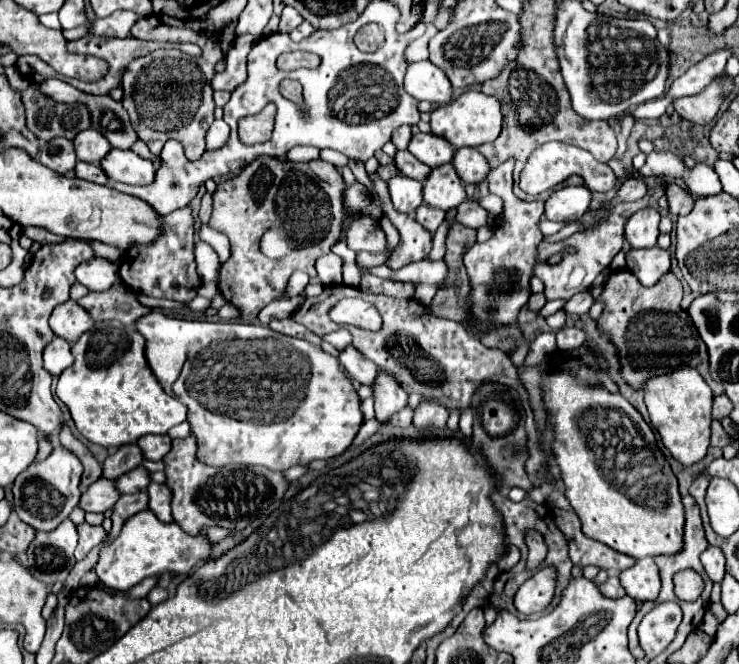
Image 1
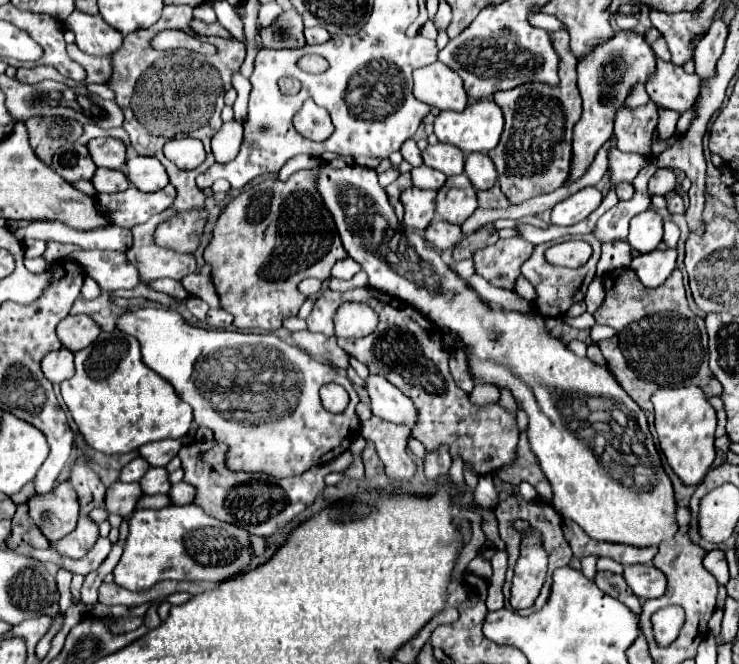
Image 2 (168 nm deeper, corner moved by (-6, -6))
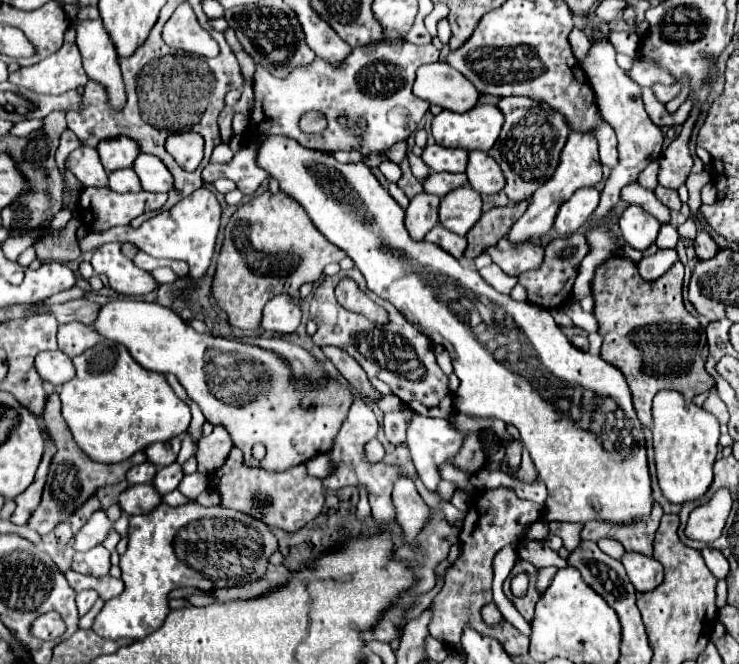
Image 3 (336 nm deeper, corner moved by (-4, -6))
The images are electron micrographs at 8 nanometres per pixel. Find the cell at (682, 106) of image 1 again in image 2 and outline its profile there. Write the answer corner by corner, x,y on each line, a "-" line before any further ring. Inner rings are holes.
658,59
656,75
646,83
646,91
656,105
682,115
700,93
700,77
698,73
686,73
680,65

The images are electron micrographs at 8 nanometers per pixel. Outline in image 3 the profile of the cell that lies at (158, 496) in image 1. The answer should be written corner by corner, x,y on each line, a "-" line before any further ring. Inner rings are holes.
202,473
186,475
186,477
182,479
182,483
178,485
178,489
180,489
186,497
196,499
202,491
206,491
206,489
208,489
208,477
206,477
206,475
202,475

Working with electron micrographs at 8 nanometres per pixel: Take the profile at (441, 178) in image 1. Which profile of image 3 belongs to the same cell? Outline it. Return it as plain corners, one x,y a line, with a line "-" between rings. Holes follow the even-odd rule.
458,187
440,199
440,225
452,233
466,235
482,215
482,199
470,187

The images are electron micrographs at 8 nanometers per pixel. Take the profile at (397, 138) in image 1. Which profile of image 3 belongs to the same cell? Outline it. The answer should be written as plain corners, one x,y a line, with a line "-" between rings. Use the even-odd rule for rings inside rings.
408,151
408,159
410,159
410,169
412,169
414,177
416,177
418,181
424,181
424,179
430,175
430,169
428,169
428,165
426,165
426,163
424,163
420,157
412,155
410,151

